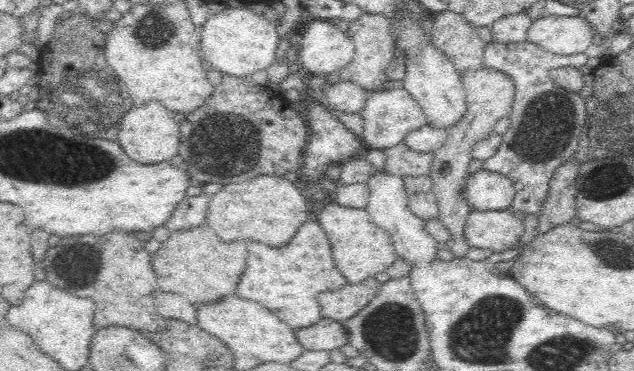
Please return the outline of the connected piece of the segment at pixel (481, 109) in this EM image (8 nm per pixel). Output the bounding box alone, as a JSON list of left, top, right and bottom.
[431,67,515,258]

